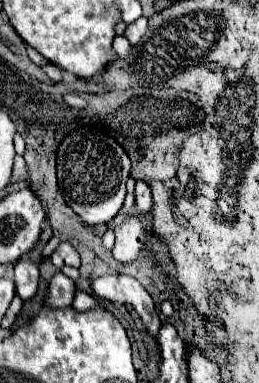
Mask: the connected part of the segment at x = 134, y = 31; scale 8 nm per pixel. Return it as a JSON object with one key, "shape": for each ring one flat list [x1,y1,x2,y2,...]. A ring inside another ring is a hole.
{"shape":[[140,16,138,20,134,20,132,24,128,24,128,26,126,26,124,36,128,38,128,42,130,42,130,44,138,44,138,40,144,36,146,28,148,28,148,20,146,20,144,16]]}

